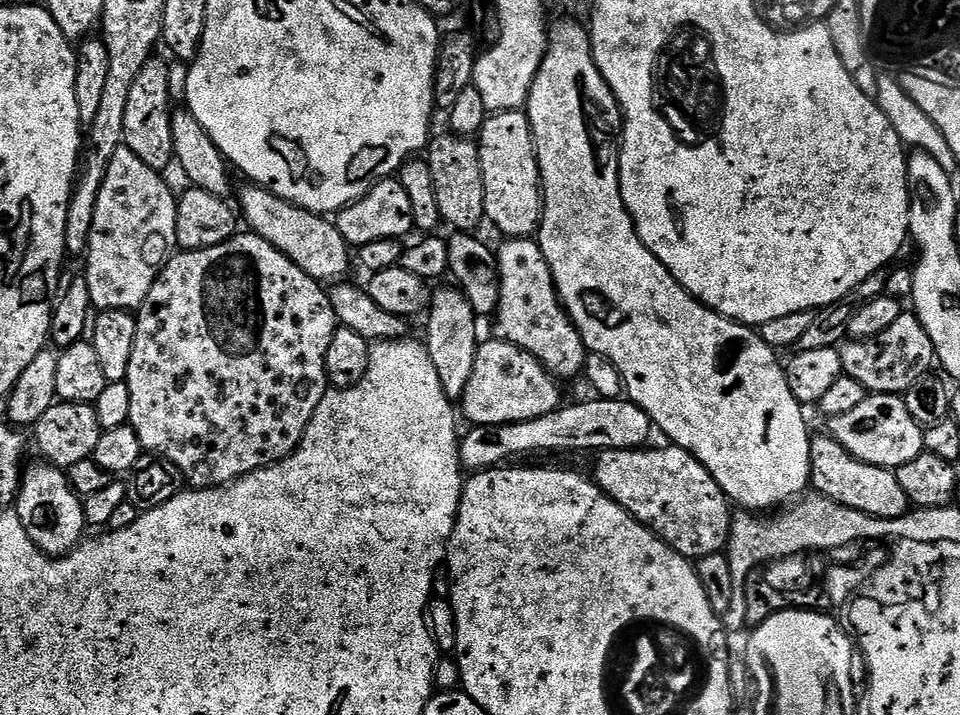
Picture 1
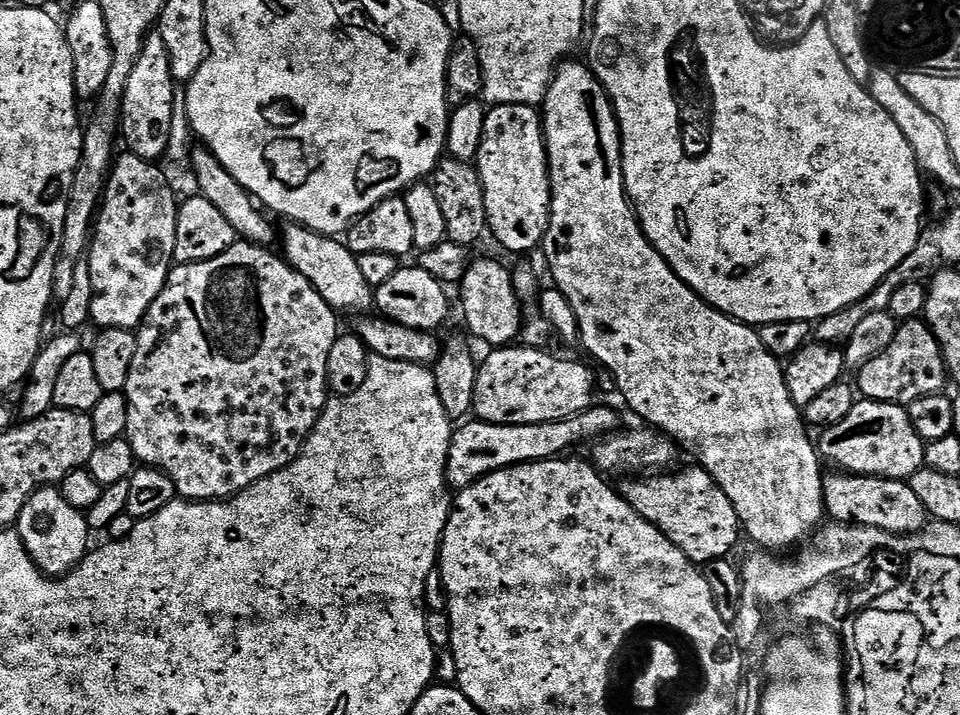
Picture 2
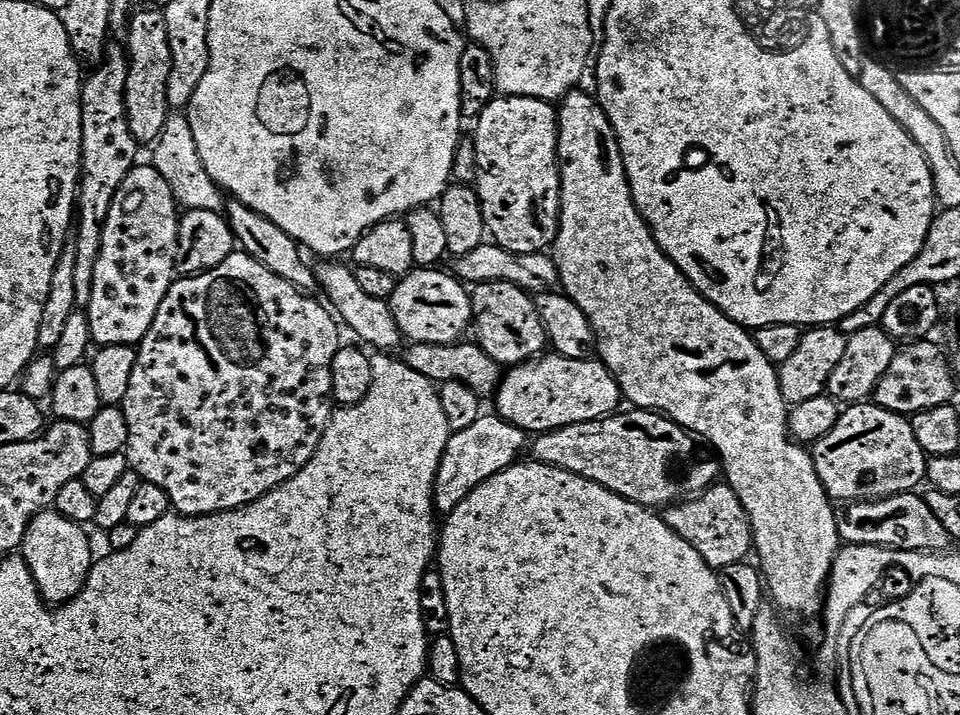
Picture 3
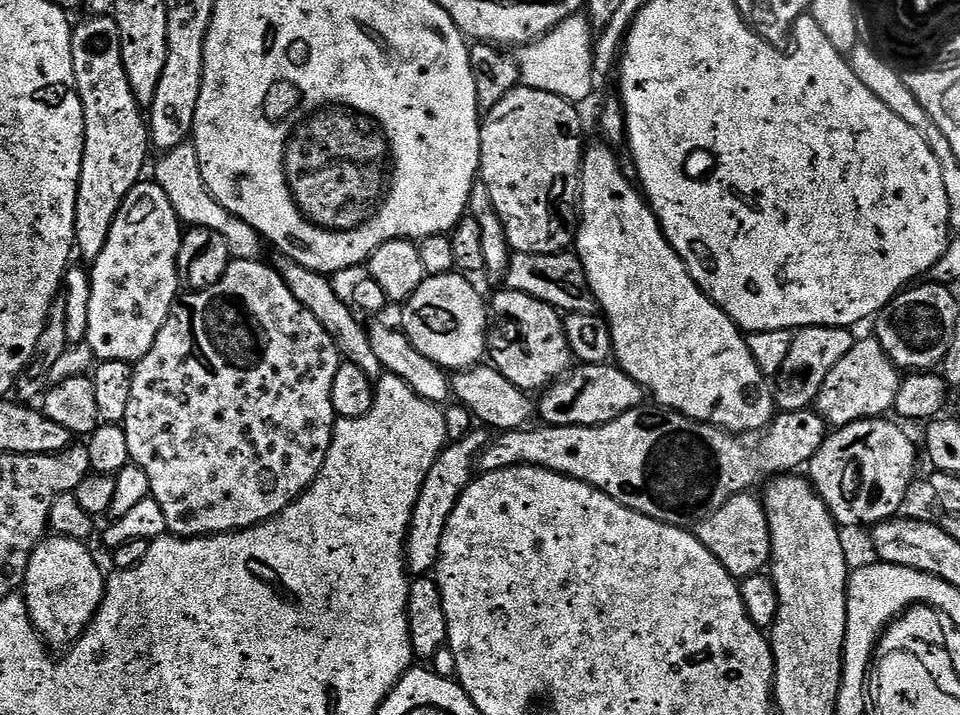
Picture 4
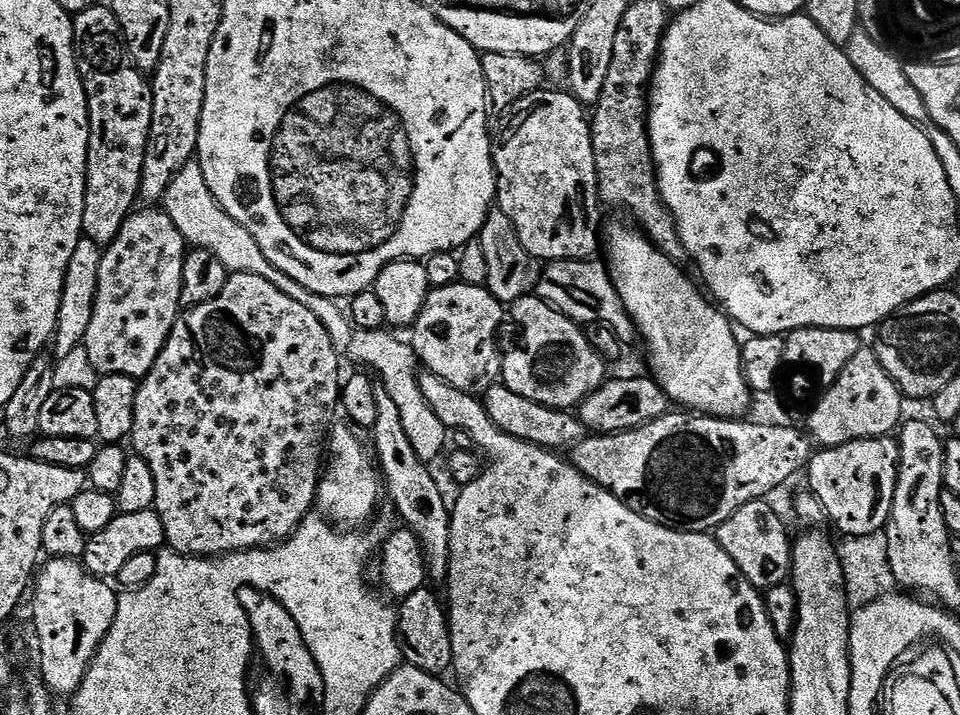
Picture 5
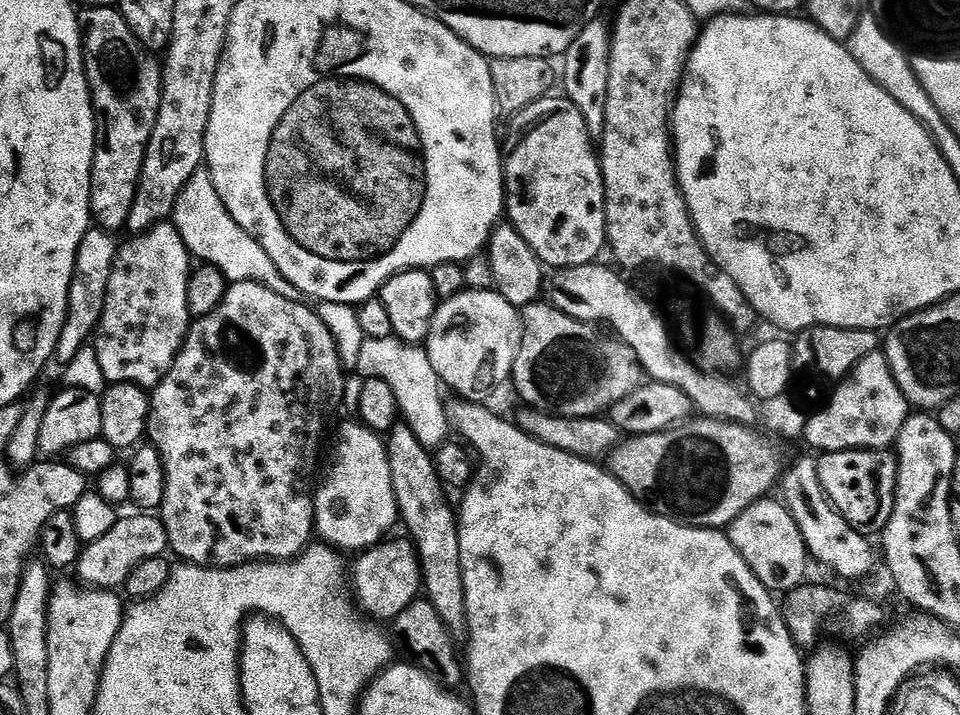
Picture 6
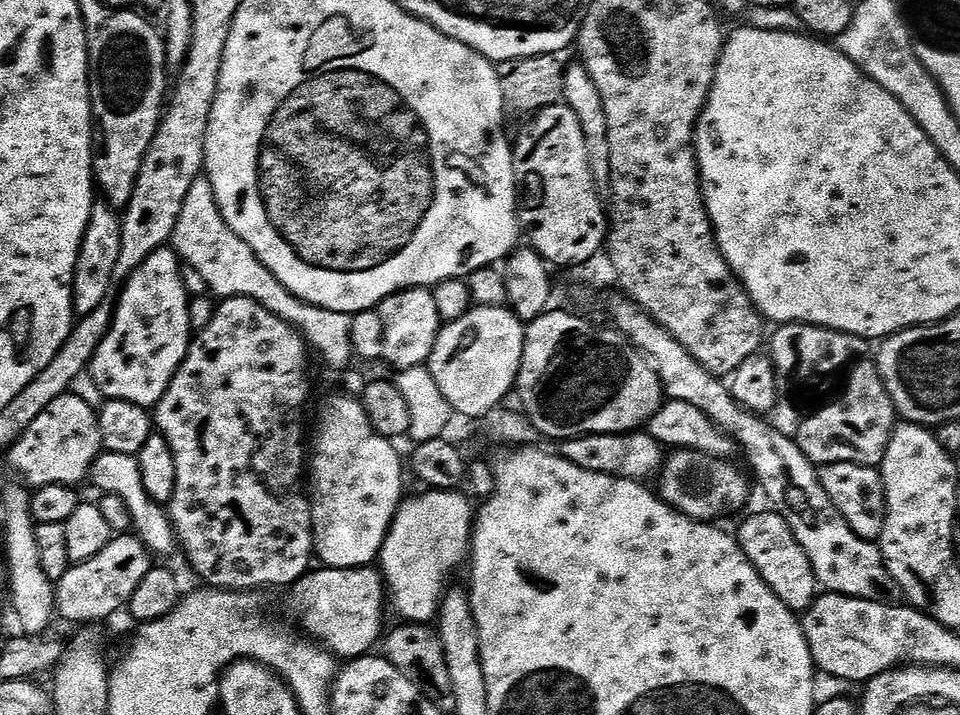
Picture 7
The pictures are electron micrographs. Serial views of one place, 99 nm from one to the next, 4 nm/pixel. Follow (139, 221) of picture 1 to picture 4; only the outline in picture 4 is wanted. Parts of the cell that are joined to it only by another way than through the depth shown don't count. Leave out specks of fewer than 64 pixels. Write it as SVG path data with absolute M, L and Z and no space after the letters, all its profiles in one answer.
M141 179L126 194L118 214L114 218L114 226L110 226L110 238L106 238L106 246L98 258L91 261L90 275L90 314L86 318L86 348L96 355L97 361L126 362L135 366L146 354L150 354L150 346L154 346L154 338L158 338L158 330L166 322L172 305L176 303L182 292L180 275L178 274L178 250L182 225L178 214L174 214L174 206L170 206L170 198L166 198L166 190L151 179Z

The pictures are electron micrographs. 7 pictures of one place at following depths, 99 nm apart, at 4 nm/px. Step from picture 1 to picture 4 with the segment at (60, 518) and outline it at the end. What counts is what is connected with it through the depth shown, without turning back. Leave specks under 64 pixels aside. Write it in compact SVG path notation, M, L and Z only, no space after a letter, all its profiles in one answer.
M52 534L41 540L39 546L32 551L24 575L22 595L32 625L44 643L53 649L71 648L76 639L87 630L104 601L106 572L100 569L99 562L92 557L88 547L85 541Z

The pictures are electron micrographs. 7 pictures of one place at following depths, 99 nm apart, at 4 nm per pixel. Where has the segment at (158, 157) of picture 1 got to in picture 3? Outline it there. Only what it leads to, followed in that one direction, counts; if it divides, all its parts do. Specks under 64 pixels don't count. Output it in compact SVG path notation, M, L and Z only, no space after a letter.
M145 6L132 13L127 25L128 44L126 43L126 55L128 58L128 77L126 78L126 118L130 126L130 134L134 134L137 145L155 145L157 138L162 134L170 115L168 99L166 98L166 86L170 86L170 34L166 30L166 18L159 7Z

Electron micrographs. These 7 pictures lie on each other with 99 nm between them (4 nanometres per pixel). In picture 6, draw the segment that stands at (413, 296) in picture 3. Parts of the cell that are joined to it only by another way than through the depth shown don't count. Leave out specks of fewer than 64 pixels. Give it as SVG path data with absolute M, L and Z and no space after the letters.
M494 288L486 291L465 289L458 295L443 301L432 315L432 325L428 331L426 347L430 366L438 374L441 385L445 389L453 388L457 397L464 400L483 401L494 386L511 377L514 362L524 333L523 315L519 307L514 306Z

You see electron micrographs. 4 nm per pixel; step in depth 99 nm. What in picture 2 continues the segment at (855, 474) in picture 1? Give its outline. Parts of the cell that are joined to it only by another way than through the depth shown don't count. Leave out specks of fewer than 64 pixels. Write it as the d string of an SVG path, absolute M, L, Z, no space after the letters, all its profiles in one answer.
M832 470L824 476L824 511L837 524L877 528L896 536L921 532L930 517L922 502L902 480L883 480L880 476L853 476L843 470Z

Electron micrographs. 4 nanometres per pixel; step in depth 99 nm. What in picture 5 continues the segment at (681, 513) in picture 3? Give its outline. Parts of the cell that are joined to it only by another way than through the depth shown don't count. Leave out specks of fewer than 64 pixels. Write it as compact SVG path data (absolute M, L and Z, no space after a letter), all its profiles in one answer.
M767 499L746 502L742 510L730 514L730 518L726 518L714 532L722 550L734 558L738 570L742 570L745 578L761 590L787 584L792 575L793 541L790 536L788 540L788 528L783 518L768 503Z

